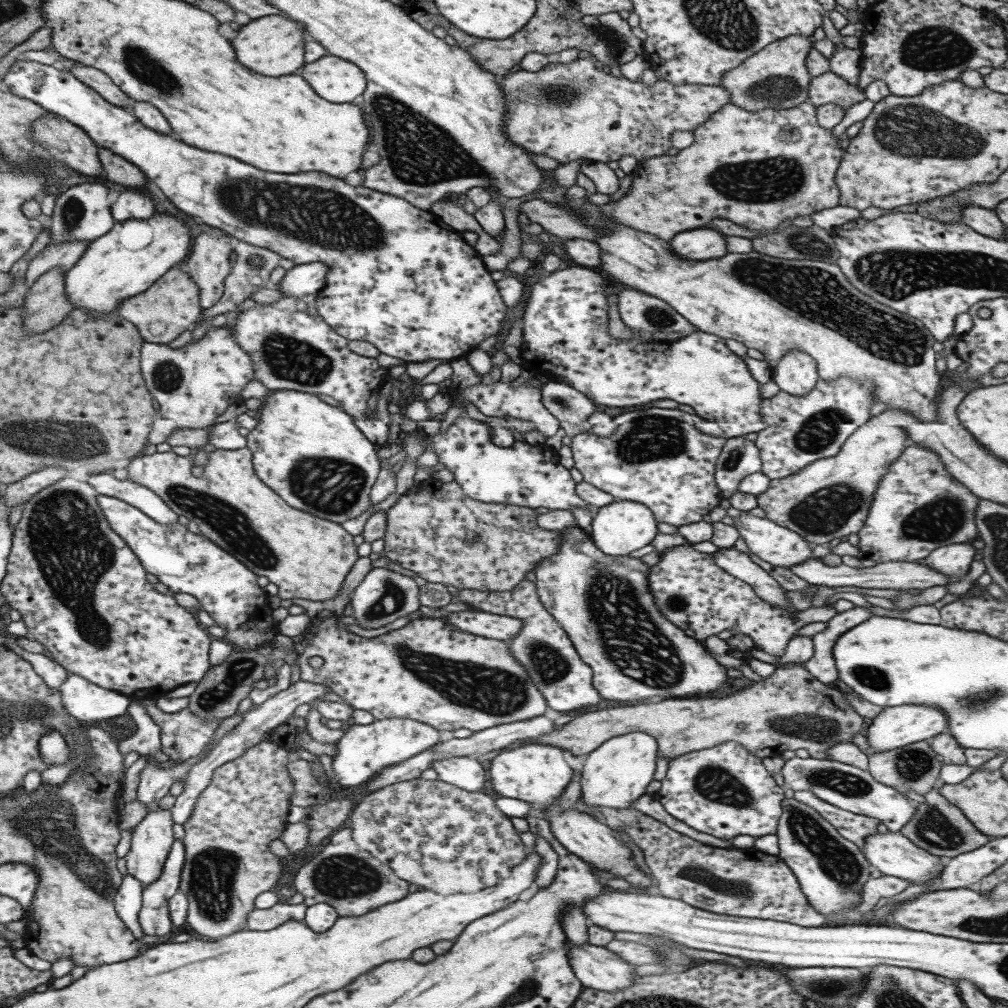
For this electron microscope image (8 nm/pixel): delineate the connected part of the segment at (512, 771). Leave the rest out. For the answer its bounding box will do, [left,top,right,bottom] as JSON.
[489,744,574,814]

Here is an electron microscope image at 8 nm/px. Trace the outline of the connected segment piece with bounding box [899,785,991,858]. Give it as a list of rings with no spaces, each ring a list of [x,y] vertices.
[[[935,785],[930,792],[926,792],[924,798],[926,802],[917,805],[916,814],[899,830],[910,842],[913,842],[922,850],[927,850],[930,854],[939,857],[946,856],[946,858],[954,858],[958,854],[979,849],[980,846],[990,842],[991,837],[978,831],[976,826],[970,820],[967,820],[957,806],[948,802],[940,794],[938,785]]]

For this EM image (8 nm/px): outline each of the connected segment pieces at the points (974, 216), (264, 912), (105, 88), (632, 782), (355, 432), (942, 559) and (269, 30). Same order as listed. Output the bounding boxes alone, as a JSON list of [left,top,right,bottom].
[[962,204,1006,238],[246,900,308,931],[70,63,131,109],[581,732,658,817],[247,390,381,525],[922,541,978,580],[232,15,308,78]]

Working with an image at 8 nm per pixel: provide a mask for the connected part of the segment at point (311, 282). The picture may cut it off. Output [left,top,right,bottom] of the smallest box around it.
[278,262,328,299]

